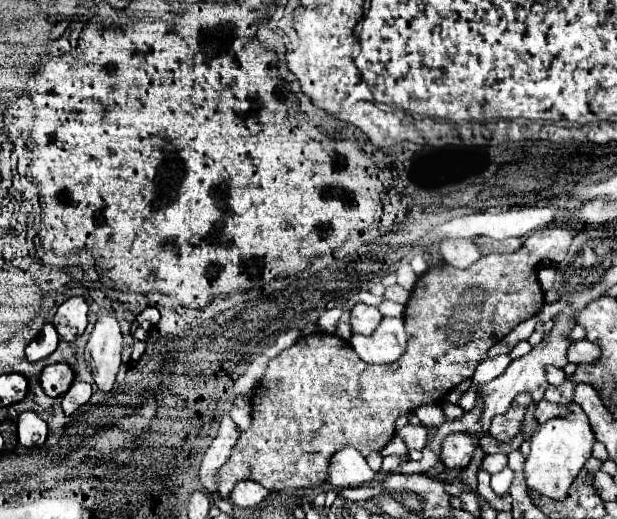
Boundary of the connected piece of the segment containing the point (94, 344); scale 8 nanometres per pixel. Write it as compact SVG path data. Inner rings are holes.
M112 316L98 318L84 354L86 362L90 362L94 382L104 392L108 392L114 384L116 372L120 368L120 350L122 350L122 330L118 320Z

